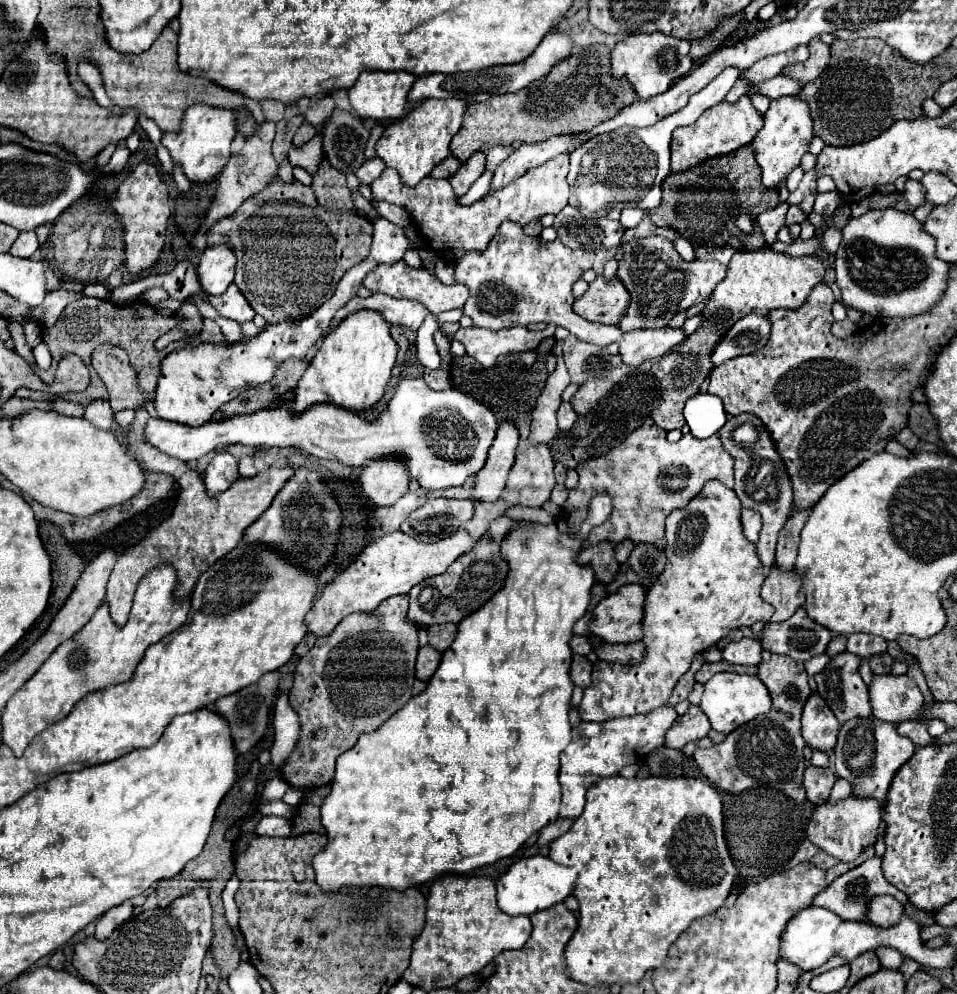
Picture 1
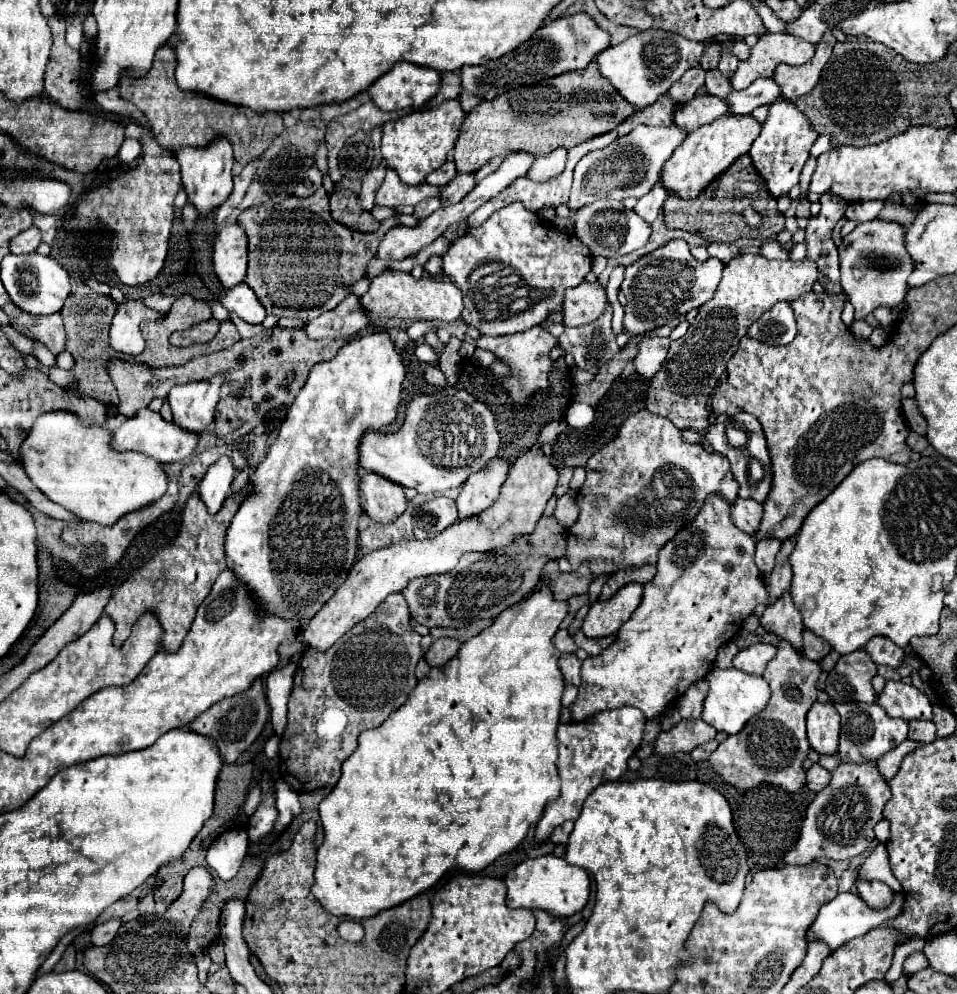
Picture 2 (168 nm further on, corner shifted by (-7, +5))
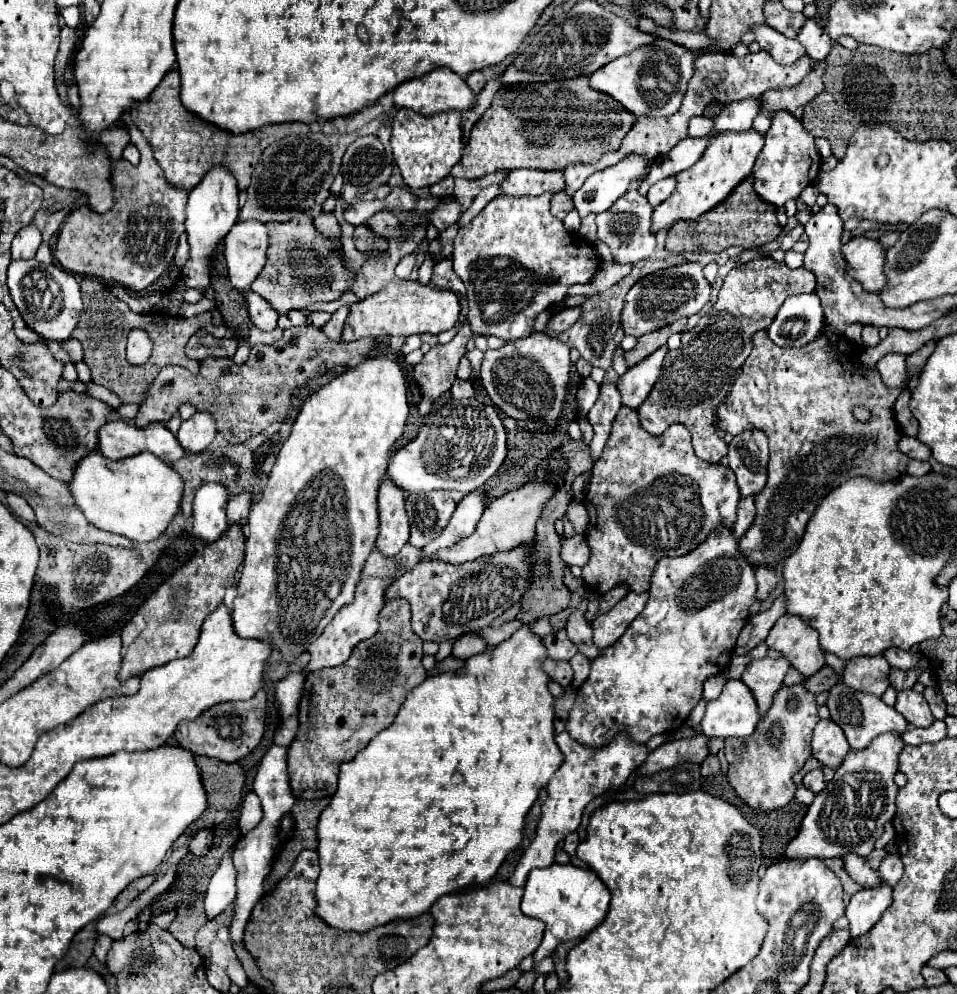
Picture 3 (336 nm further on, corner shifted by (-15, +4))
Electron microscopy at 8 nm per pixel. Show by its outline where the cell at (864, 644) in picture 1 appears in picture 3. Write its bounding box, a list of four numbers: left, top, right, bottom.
[882,648,918,670]

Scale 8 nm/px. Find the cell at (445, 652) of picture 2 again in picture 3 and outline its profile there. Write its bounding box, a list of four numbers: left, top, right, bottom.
[452,634,486,660]

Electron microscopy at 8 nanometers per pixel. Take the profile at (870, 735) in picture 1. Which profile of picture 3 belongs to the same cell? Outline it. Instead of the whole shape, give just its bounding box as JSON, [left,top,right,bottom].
[828,682,910,750]

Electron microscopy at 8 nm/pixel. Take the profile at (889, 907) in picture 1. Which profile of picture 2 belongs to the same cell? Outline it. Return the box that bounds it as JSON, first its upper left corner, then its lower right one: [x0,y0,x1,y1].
[856,879,892,907]

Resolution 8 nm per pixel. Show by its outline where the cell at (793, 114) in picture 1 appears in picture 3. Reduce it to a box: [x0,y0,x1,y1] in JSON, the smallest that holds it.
[754,112,820,206]

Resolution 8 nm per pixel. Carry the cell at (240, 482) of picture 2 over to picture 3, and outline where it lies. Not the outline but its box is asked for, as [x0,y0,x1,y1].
[226,492,252,524]

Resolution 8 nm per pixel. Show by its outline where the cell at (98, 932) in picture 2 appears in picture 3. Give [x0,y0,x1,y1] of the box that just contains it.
[94,934,114,962]

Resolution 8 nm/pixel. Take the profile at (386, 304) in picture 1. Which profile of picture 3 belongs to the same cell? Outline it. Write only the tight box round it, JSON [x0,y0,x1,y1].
[322,306,348,340]

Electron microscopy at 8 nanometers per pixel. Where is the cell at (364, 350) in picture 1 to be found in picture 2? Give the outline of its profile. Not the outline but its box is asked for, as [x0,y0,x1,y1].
[224,331,404,629]

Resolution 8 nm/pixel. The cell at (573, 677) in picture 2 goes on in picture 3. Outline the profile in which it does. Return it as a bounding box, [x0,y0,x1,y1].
[544,660,574,686]

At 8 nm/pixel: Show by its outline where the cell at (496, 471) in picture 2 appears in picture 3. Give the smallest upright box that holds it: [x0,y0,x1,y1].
[422,490,486,558]

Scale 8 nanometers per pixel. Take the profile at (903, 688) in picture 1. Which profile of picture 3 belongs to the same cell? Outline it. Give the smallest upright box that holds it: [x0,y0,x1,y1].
[894,690,934,726]

